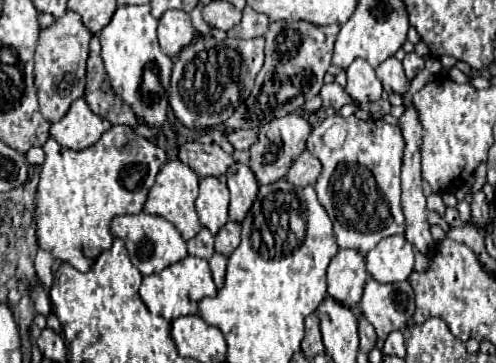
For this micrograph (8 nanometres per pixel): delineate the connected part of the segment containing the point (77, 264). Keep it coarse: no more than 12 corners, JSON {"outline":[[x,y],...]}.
{"outline":[[113,125],[53,137],[37,187],[39,247],[79,271],[143,211],[159,145]]}

